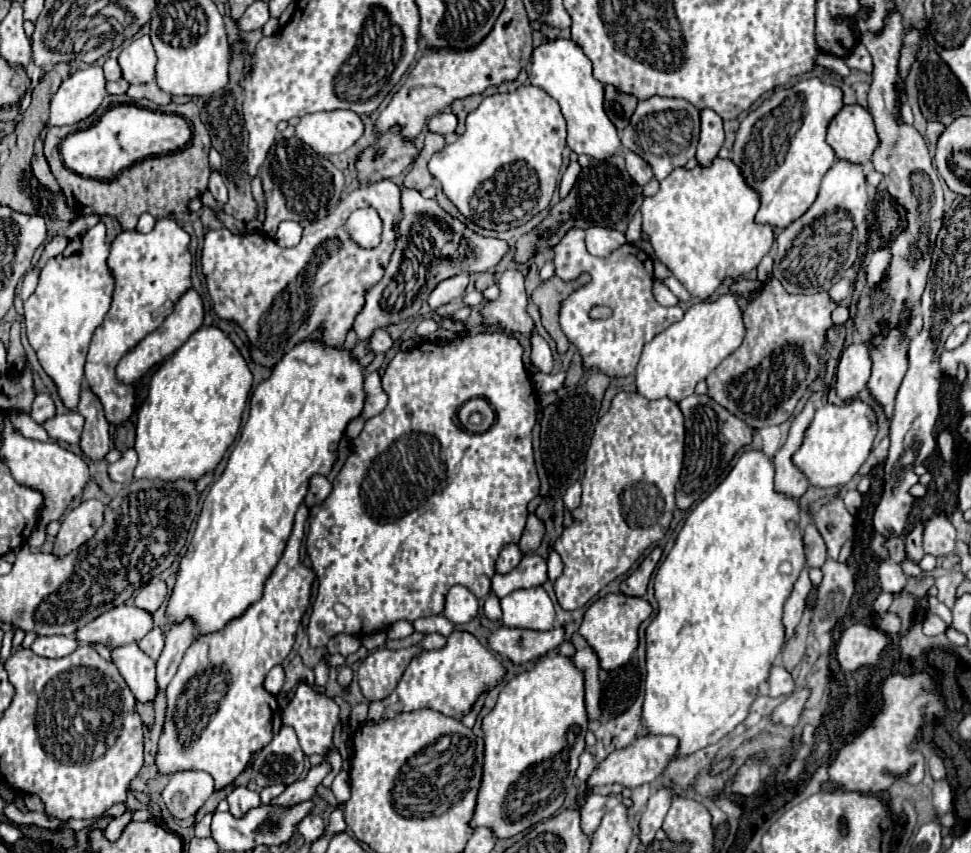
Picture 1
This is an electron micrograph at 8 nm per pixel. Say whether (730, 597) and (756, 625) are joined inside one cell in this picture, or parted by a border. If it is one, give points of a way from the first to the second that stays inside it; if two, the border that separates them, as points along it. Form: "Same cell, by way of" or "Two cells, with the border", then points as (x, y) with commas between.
Same cell, by way of (744, 609)

